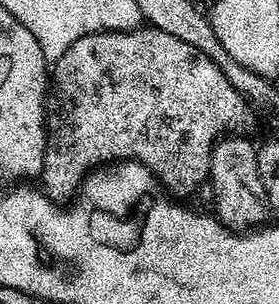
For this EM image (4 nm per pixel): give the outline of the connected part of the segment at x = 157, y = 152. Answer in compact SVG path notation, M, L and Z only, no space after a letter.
M139 25L133 31L97 31L91 35L85 35L80 37L80 41L72 41L72 45L68 45L66 52L59 59L53 60L52 63L46 101L46 152L40 176L41 190L45 191L51 200L66 201L82 186L83 179L90 174L93 168L115 161L135 159L137 163L144 164L154 174L155 179L171 196L186 197L182 195L196 190L201 183L207 182L213 147L227 133L237 132L239 130L237 127L244 126L250 111L252 112L251 104L247 103L246 98L231 85L228 77L224 77L224 73L214 62L204 53L200 53L200 49L180 41L180 37L172 37L172 33L164 33L149 25Z

